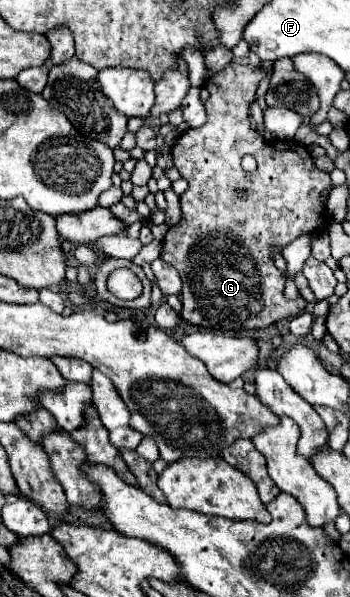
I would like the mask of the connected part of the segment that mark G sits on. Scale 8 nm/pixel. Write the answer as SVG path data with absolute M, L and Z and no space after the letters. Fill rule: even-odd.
M262 61L260 67L254 67L250 63L228 63L222 71L210 71L206 69L206 85L204 89L210 91L210 99L206 103L206 113L208 113L208 121L198 127L198 129L188 129L186 133L182 133L182 137L178 137L176 145L172 147L172 159L174 159L174 167L182 173L182 177L188 181L188 191L184 195L180 195L180 205L182 205L182 219L178 225L170 227L166 237L164 237L164 245L162 245L162 259L166 263L170 263L172 267L176 267L176 271L180 273L180 279L182 279L182 291L180 291L180 297L182 297L182 319L188 321L188 323L194 323L194 325L200 325L200 327L206 327L206 329L218 329L218 331L248 331L248 329L262 329L262 327L268 327L268 325L274 325L282 319L292 319L296 315L300 315L306 307L306 301L300 297L296 301L290 301L284 297L284 283L286 283L286 277L274 267L274 261L272 261L272 253L276 251L282 251L288 243L292 243L294 239L298 239L302 233L312 233L312 231L318 231L320 227L326 225L326 207L324 203L320 201L320 193L324 189L330 187L330 175L326 171L320 171L316 165L314 165L314 159L312 155L308 153L308 147L304 147L302 143L296 143L294 141L294 151L288 149L288 143L280 143L280 141L264 141L262 135L252 129L250 125L250 103L254 101L254 93L256 93L256 87L258 83L272 71L272 61ZM244 155L252 155L258 163L256 171L252 173L246 173L240 165L242 157Z

